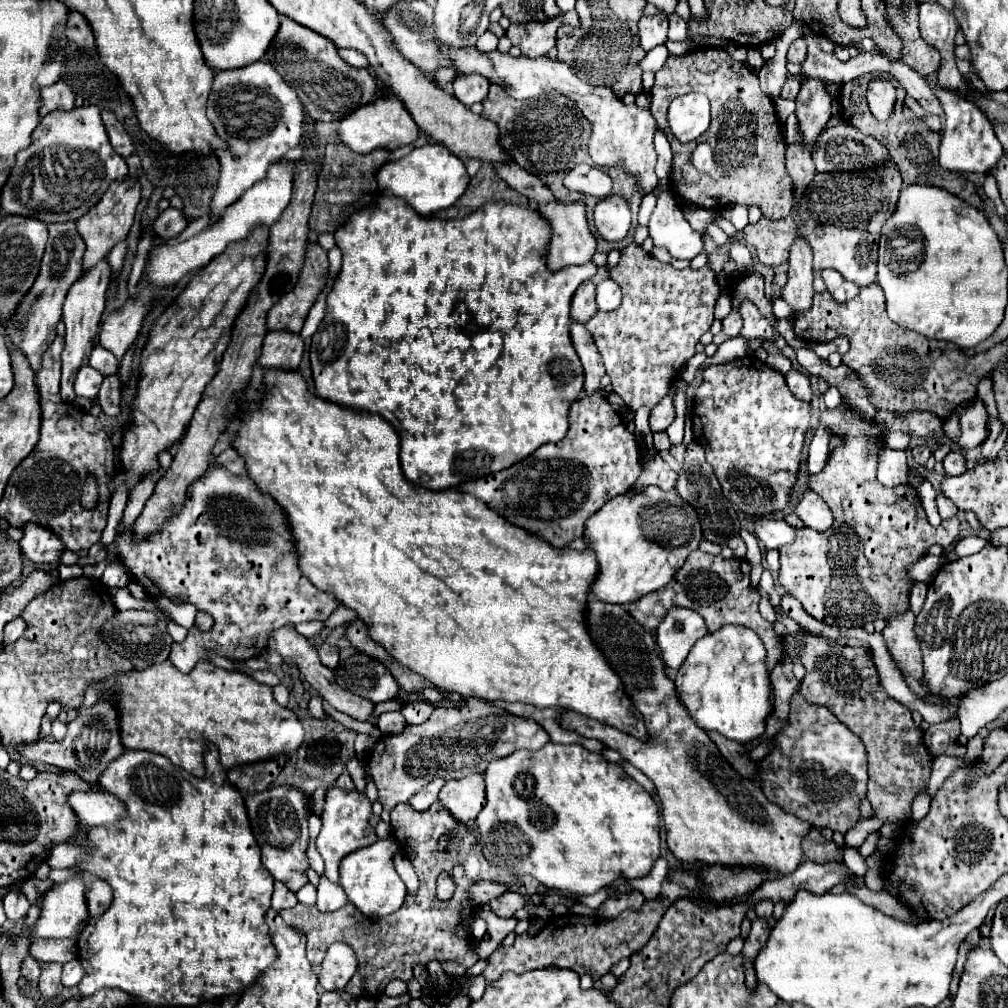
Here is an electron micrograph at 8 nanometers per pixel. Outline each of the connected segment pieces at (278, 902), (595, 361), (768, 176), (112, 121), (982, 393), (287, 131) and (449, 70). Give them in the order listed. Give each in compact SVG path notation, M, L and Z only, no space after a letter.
M274 882L274 894L272 894L272 910L280 912L284 908L292 908L294 904L298 904L296 894L292 890L288 890L282 882Z
M574 322L570 328L570 336L572 336L572 344L580 356L580 362L584 366L584 380L586 380L586 394L594 394L596 390L600 390L600 378L604 376L606 368L602 364L602 356L598 352L598 348L594 346L594 338L590 334L588 328L584 328L584 324Z
M712 46L696 48L678 58L670 56L666 66L680 66L682 70L686 70L686 74L690 74L698 80L700 92L708 94L710 104L712 104L712 124L706 130L706 134L700 140L696 140L696 144L708 142L712 146L714 160L726 170L726 176L720 178L718 182L712 182L706 174L698 174L698 170L690 164L690 156L692 156L692 150L696 148L696 144L692 144L692 146L678 144L678 140L674 140L670 134L666 134L668 142L672 146L672 154L674 154L674 164L672 164L672 172L670 172L670 188L676 194L676 198L680 200L680 204L686 208L716 208L716 206L728 206L728 204L744 204L744 206L758 206L762 210L762 214L770 220L780 220L780 218L788 216L794 206L794 200L792 200L792 192L790 192L790 176L784 168L786 142L784 142L782 126L778 122L772 98L760 90L758 74L754 70L750 70L744 62L734 60L726 50L712 48Z
M108 110L102 112L102 120L106 124L106 130L108 130L108 136L110 136L110 144L112 148L122 156L122 158L128 158L132 152L134 152L134 142L132 138L126 134L126 130L122 128L122 124L116 120L116 116Z
M984 378L978 384L978 396L984 400L984 406L986 406L986 412L990 414L990 418L998 416L998 410L996 410L996 404L994 404L994 394L992 394L992 380L990 378Z
M262 60L244 68L216 72L208 98L208 120L214 124L218 136L228 142L228 148L216 152L220 160L220 182L210 204L214 216L220 216L232 200L238 200L242 192L262 180L268 164L280 160L302 142L304 114L306 110L296 92Z
M452 66L438 68L438 70L432 72L432 82L434 82L438 88L448 88L456 78L458 78L458 70L452 68Z

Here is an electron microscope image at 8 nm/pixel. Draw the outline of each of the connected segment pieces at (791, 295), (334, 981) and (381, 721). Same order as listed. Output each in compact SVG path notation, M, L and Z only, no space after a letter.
M796 236L788 256L788 282L782 288L782 298L794 312L800 312L810 308L812 296L812 248L806 238Z
M332 944L320 964L318 982L324 990L342 992L352 974L356 972L358 960L350 946L346 944Z
M386 712L386 714L380 714L376 728L380 736L394 736L406 728L406 720L400 712Z

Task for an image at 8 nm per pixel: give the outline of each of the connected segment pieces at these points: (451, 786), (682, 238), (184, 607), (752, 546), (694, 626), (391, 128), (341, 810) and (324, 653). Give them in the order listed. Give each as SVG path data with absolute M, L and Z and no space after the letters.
M466 776L462 780L448 780L438 794L438 802L448 808L458 824L472 824L484 806L482 776Z
M660 192L648 230L654 246L666 248L672 258L692 260L702 252L702 234L692 230L672 192Z
M154 598L154 602L160 609L168 613L168 615L178 624L190 629L195 623L195 617L198 612L195 606L191 604L173 604L167 598Z
M740 530L740 536L742 536L742 540L746 542L746 555L745 560L751 565L757 565L760 562L760 546L758 546L758 540L756 540L756 536L754 534L750 534L748 530Z
M678 606L670 608L670 612L656 630L656 642L662 650L666 666L678 670L684 664L694 642L706 634L708 634L706 622L698 612Z
M384 98L384 100L376 100L372 104L366 104L362 108L358 108L356 112L352 112L346 120L342 120L340 128L340 138L342 142L352 148L354 152L366 154L372 152L374 148L388 148L388 146L416 146L422 130L420 126L414 122L412 114L406 110L404 102L400 98Z
M332 786L330 790L326 790L326 802L324 802L324 810L320 816L322 830L316 838L316 846L326 862L324 874L328 880L338 882L338 864L346 854L366 848L366 846L372 846L376 842L376 832L368 824L370 816L372 816L372 802L368 800L368 796L364 792L358 792L358 790L348 792L338 786Z
M320 644L320 646L316 646L316 650L318 650L320 660L322 660L324 666L328 666L328 668L336 668L338 666L338 662L340 662L340 650L338 650L338 646Z

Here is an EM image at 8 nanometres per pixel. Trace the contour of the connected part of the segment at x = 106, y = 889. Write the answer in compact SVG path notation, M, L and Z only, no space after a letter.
M96 880L90 888L88 888L88 910L90 916L102 916L106 912L106 908L110 908L112 904L112 888L108 882L104 880Z

